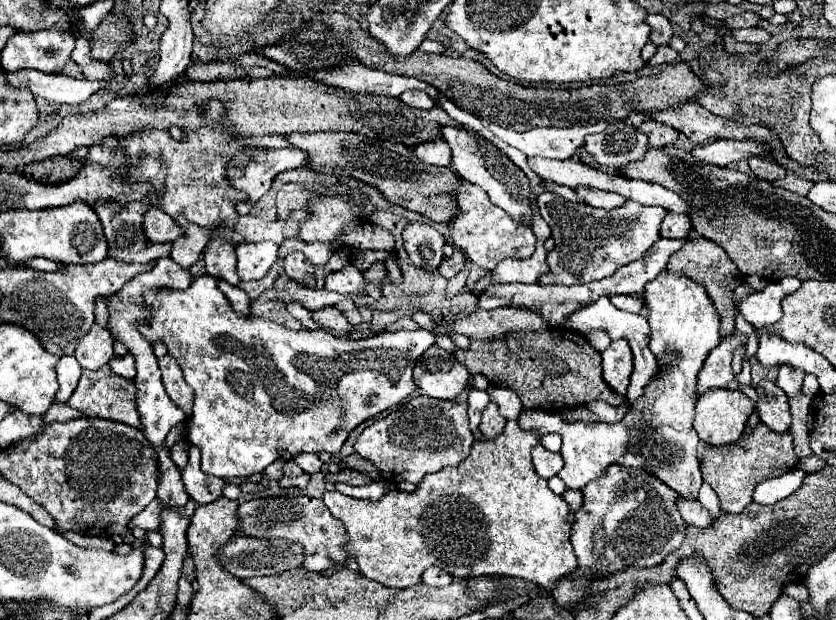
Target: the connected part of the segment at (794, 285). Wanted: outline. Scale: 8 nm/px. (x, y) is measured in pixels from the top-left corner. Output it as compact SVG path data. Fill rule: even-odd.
M784 277L774 283L768 283L764 291L750 293L748 297L738 301L738 311L744 321L748 321L756 329L764 329L774 325L782 317L780 301L800 287L798 279Z

